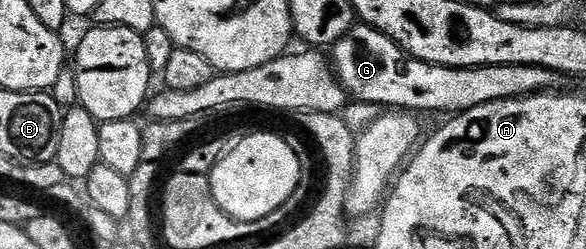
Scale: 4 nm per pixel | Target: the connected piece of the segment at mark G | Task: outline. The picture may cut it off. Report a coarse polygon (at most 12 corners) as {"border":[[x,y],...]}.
{"border":[[355,25],[332,61],[355,103],[461,114],[554,92],[539,66],[437,66]]}

